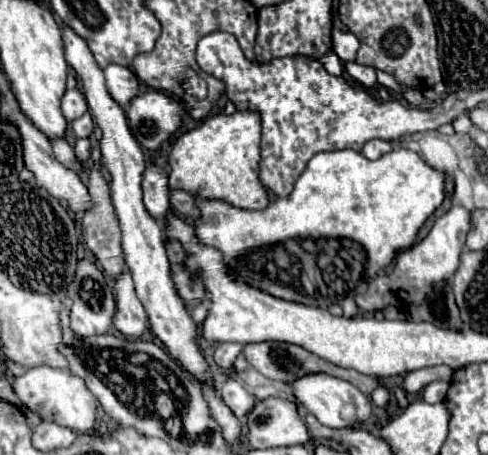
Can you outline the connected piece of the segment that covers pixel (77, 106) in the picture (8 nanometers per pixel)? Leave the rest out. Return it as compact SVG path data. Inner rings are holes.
M67 90L61 100L61 110L67 122L73 122L75 118L81 118L89 110L89 106L85 102L85 96L79 90Z

